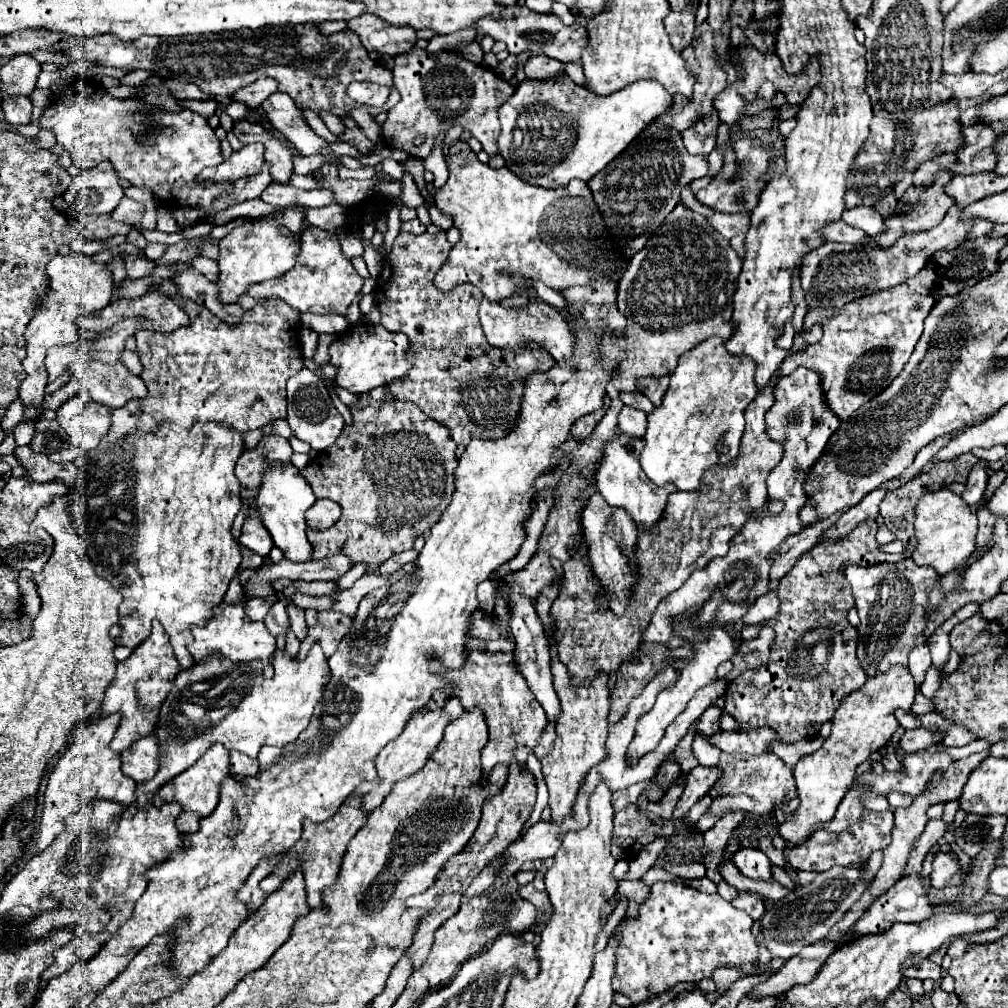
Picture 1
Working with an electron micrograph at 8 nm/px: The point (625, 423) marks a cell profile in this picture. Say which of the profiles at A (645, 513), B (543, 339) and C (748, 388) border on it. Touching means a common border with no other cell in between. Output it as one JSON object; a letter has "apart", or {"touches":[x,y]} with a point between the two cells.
{"A":{"touches":[630,434]},"B":"apart","C":{"touches":[646,424]}}

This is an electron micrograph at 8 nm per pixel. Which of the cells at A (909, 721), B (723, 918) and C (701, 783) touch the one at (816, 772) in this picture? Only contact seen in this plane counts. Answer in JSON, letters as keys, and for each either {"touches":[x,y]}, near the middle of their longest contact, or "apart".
{"A":{"touches":[894,714]},"B":"apart","C":"apart"}

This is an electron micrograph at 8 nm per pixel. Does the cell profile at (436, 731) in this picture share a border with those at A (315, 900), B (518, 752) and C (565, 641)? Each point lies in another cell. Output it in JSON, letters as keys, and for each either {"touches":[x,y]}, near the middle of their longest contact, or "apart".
{"A":{"touches":[361,807]},"B":{"touches":[460,701]},"C":"apart"}

